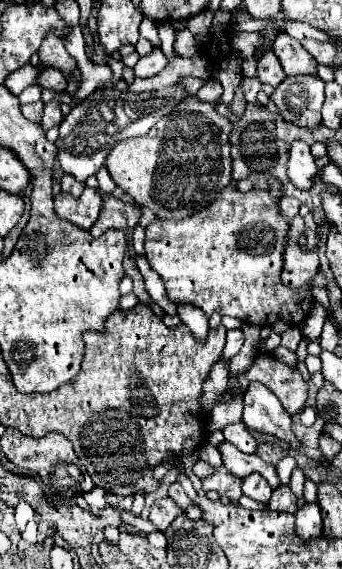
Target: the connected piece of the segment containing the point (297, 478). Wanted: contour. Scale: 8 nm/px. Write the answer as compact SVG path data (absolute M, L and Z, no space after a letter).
M294 468L294 472L292 472L292 476L290 476L290 482L288 482L288 486L290 486L290 490L298 496L298 498L302 498L302 488L304 488L304 472L300 470L300 468Z

